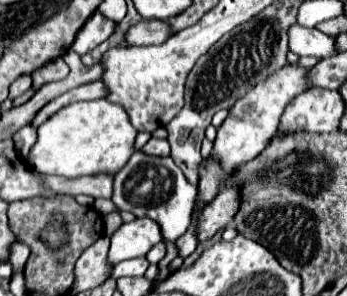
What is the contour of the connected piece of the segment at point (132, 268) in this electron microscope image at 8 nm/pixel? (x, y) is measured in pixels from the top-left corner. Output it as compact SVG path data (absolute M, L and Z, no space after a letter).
M132 258L132 260L124 260L120 264L114 266L114 272L111 277L117 280L122 276L144 276L148 268L148 260L146 258Z

